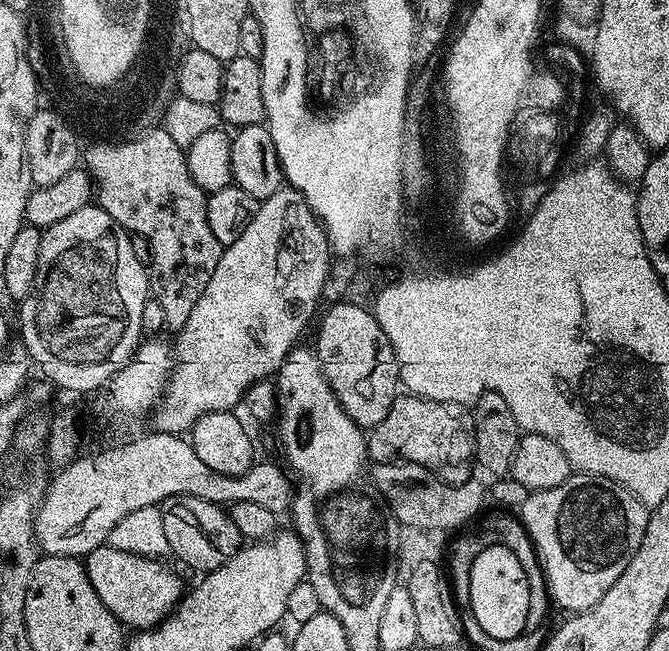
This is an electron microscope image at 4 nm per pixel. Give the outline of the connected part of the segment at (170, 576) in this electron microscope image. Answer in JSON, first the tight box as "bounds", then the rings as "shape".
{"bounds":[83,546,180,630],"shape":[[[111,546],[95,548],[83,561],[90,586],[102,598],[106,610],[128,630],[154,628],[163,622],[180,603],[180,580],[164,565],[152,558],[133,556]]]}

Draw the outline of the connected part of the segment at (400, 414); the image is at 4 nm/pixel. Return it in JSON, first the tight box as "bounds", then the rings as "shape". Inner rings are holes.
{"bounds":[369,392,476,484],"shape":[[[409,392],[399,393],[384,420],[369,431],[369,459],[375,463],[399,460],[422,465],[446,484],[464,484],[473,477],[476,463],[474,430],[463,412],[457,405],[422,399]]]}

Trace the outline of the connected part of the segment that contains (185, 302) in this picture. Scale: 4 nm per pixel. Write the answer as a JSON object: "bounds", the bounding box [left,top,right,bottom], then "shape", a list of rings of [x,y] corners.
{"bounds":[82,126,222,330],"shape":[[[157,126],[152,131],[146,132],[144,135],[133,140],[104,143],[108,144],[92,144],[89,148],[87,145],[82,152],[83,167],[94,181],[95,203],[102,210],[106,210],[106,214],[110,214],[110,218],[114,218],[116,225],[123,229],[123,231],[136,238],[141,236],[148,243],[148,252],[152,255],[152,264],[150,260],[150,292],[154,297],[154,304],[160,307],[160,312],[164,315],[165,322],[172,327],[172,330],[179,330],[186,322],[186,318],[190,318],[190,310],[194,310],[194,306],[198,306],[198,298],[202,298],[202,294],[206,290],[206,282],[210,282],[210,274],[214,274],[214,266],[218,266],[218,258],[222,251],[222,246],[218,242],[218,238],[214,238],[214,234],[210,231],[210,222],[206,218],[208,196],[190,178],[188,173],[188,157],[185,149],[180,148],[178,142],[174,142],[174,138],[170,138],[170,134],[163,126]]]}

